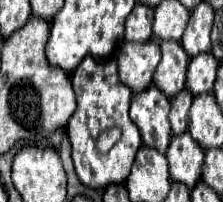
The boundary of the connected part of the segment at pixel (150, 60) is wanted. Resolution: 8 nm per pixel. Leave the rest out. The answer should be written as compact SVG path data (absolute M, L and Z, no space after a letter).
M158 40L124 42L118 52L118 76L132 90L140 92L152 84L152 74L160 62Z

